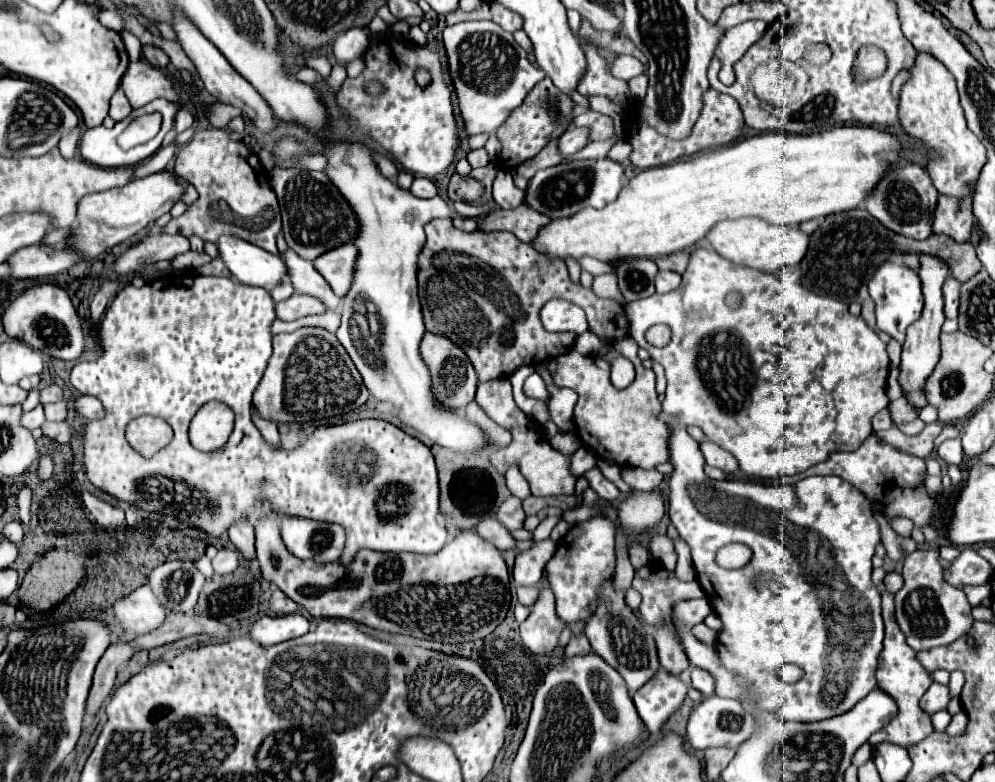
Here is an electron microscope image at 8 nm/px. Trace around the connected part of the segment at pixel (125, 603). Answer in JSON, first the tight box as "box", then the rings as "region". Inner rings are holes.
{"box":[113,585,165,643],"region":[[[147,585],[115,601],[113,615],[121,627],[121,643],[129,643],[139,635],[155,631],[165,619],[163,607],[155,603],[155,597],[151,595],[151,589]]]}

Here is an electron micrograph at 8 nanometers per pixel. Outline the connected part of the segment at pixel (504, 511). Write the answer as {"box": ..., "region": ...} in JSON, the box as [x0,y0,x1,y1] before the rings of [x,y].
{"box":[495,495,525,531],"region":[[[513,495],[507,497],[507,499],[501,503],[501,507],[497,509],[495,517],[497,517],[497,521],[501,521],[509,531],[515,531],[515,529],[523,527],[525,513],[523,513],[523,509],[521,509],[521,499],[517,499],[517,497],[513,497]]]}

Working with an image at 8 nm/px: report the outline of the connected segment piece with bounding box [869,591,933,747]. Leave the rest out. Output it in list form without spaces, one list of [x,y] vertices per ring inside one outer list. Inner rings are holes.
[[[883,591],[881,593],[881,609],[883,609],[883,622],[885,628],[885,636],[883,640],[883,651],[879,657],[879,669],[877,669],[877,685],[887,691],[897,707],[899,713],[895,719],[891,719],[891,723],[887,723],[883,729],[879,729],[875,735],[871,735],[869,743],[881,743],[881,741],[889,741],[901,747],[909,747],[911,743],[919,743],[921,739],[925,739],[927,735],[933,733],[933,725],[931,725],[931,717],[921,711],[919,707],[919,699],[923,697],[923,693],[929,689],[929,685],[933,683],[931,677],[927,675],[927,671],[923,671],[923,667],[919,667],[917,659],[915,659],[915,651],[907,645],[905,635],[901,633],[895,615],[893,615],[893,593]]]

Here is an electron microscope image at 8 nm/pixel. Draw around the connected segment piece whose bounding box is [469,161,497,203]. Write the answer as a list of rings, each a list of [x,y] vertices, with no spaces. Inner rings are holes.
[[[491,161],[487,167],[473,169],[469,175],[473,175],[475,179],[479,179],[479,181],[485,183],[485,195],[483,195],[481,201],[489,203],[489,201],[491,201],[491,183],[493,183],[493,179],[495,179],[495,175],[497,175],[497,165]]]

